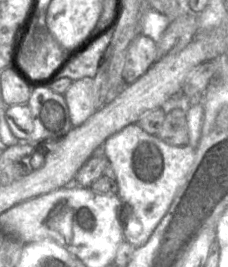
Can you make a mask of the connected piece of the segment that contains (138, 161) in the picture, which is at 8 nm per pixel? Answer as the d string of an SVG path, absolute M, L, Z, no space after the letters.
M133 123L109 136L100 152L110 161L116 174L118 195L124 205L121 209L124 239L134 248L141 247L167 213L188 175L195 160L196 147L169 145Z

